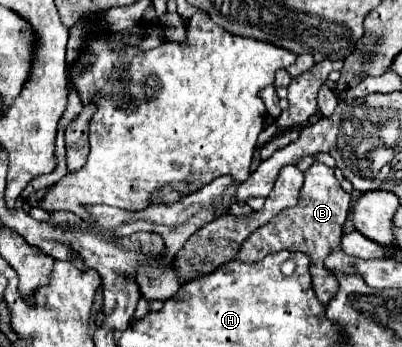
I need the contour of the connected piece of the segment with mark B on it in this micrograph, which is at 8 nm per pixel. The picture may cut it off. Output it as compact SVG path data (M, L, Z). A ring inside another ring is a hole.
M314 161L306 171L304 171L304 185L298 195L298 203L294 207L288 207L280 211L272 221L266 225L258 227L244 243L240 243L236 261L242 263L258 263L270 253L278 253L282 249L290 251L302 251L312 257L310 265L310 275L312 275L312 287L322 305L328 305L328 301L338 293L338 279L334 273L330 273L324 265L326 257L340 249L340 239L342 239L342 225L346 221L350 207L350 195L340 187L340 183L334 177L334 171L326 167L324 163Z

